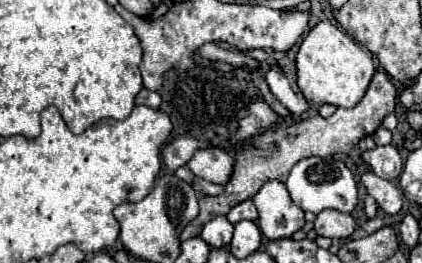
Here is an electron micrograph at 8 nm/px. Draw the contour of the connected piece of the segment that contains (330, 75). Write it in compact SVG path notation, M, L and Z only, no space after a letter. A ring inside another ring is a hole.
M329 20L319 22L309 30L299 46L297 58L297 86L303 96L313 102L313 106L333 104L341 108L353 108L365 94L373 74L375 64L369 52L365 52L347 32L341 32Z

